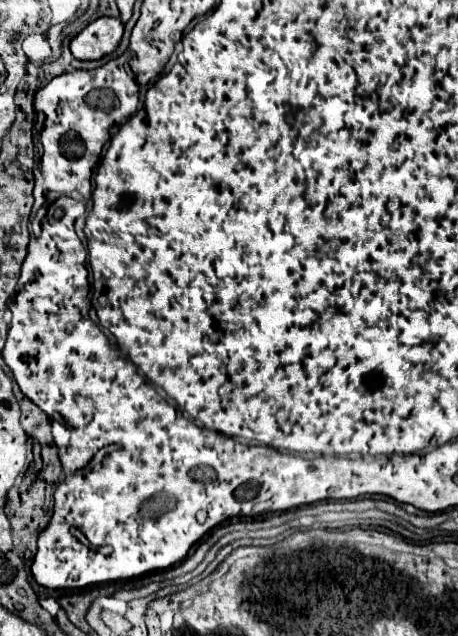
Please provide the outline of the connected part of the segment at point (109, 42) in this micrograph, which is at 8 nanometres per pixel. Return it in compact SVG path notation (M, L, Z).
M102 16L90 22L70 42L70 50L78 60L98 60L116 50L122 34L124 34L124 24L120 18Z

